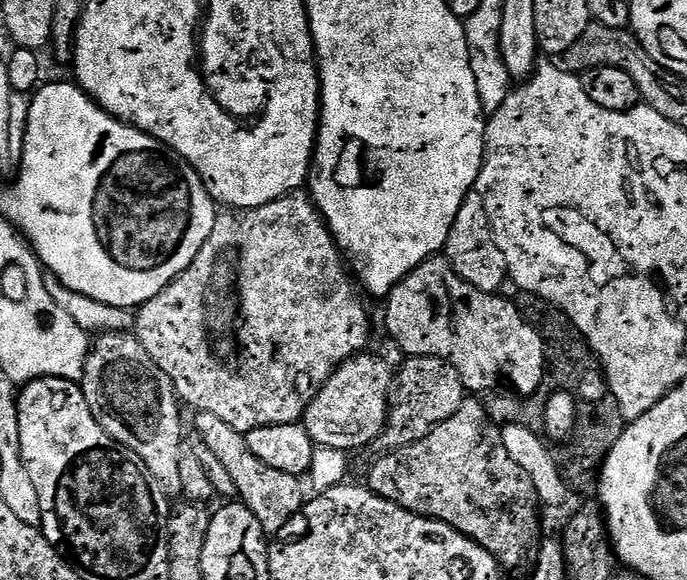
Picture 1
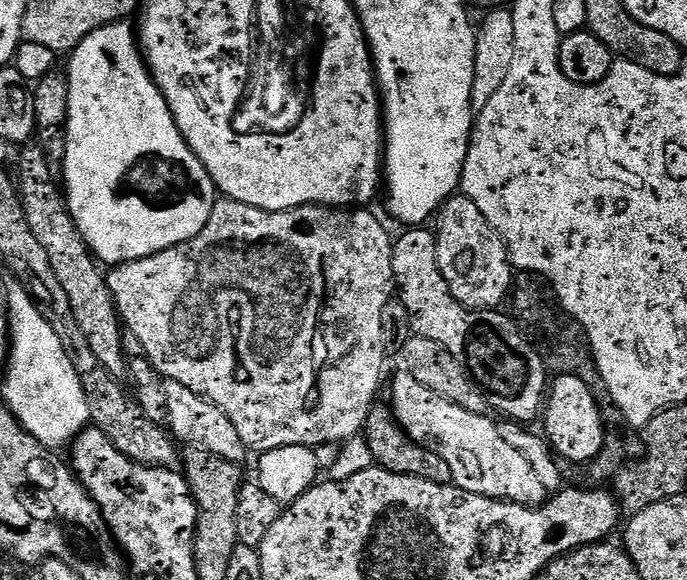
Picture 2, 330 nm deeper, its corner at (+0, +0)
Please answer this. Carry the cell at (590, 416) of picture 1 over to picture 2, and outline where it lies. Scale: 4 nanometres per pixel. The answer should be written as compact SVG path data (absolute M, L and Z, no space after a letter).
M520 272L515 277L514 287L510 293L511 315L520 325L525 336L532 341L532 347L542 358L545 369L556 376L573 376L582 382L586 382L591 388L596 405L600 407L600 416L604 420L604 427L608 429L604 433L600 453L592 460L586 460L583 464L572 464L563 469L563 479L573 488L603 489L611 485L627 464L637 459L637 449L641 447L642 440L635 431L612 432L612 428L625 427L622 410L614 402L614 394L606 390L602 382L602 374L596 368L596 359L592 356L592 346L588 341L588 333L574 317L560 305L552 291L551 284L543 276L536 276L532 272Z

